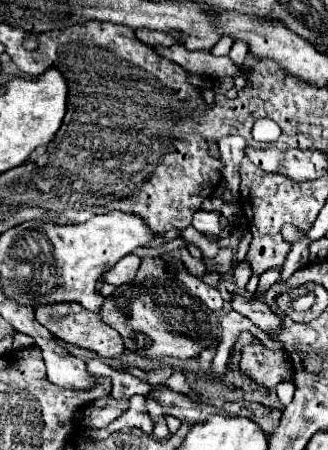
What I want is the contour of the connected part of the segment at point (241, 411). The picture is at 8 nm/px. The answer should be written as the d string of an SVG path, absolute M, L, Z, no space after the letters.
M246 400L226 402L226 404L224 404L224 410L226 410L228 414L232 414L232 416L246 416L246 418L254 420L266 434L270 434L270 432L278 426L280 416L282 416L282 412L278 412L278 410L272 410L271 412L270 408L262 404L246 402Z

